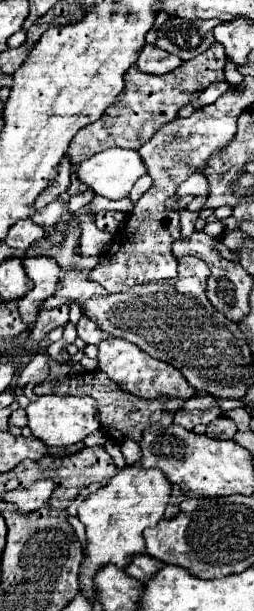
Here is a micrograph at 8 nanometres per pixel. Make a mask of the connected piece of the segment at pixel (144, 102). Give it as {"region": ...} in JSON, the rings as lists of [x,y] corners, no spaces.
{"region":[[[216,42],[204,54],[196,56],[194,60],[188,60],[182,68],[178,68],[170,74],[164,74],[164,76],[144,74],[136,68],[136,64],[130,66],[130,70],[126,72],[124,90],[118,96],[118,102],[114,106],[110,106],[98,122],[82,128],[72,138],[70,148],[68,148],[68,156],[70,156],[72,164],[78,164],[78,160],[92,156],[104,148],[112,148],[112,146],[138,150],[148,138],[152,138],[154,130],[158,130],[158,126],[162,126],[162,122],[170,122],[170,118],[178,116],[180,108],[190,102],[190,96],[194,92],[202,92],[210,84],[222,82],[224,64],[226,64],[224,46]]]}

